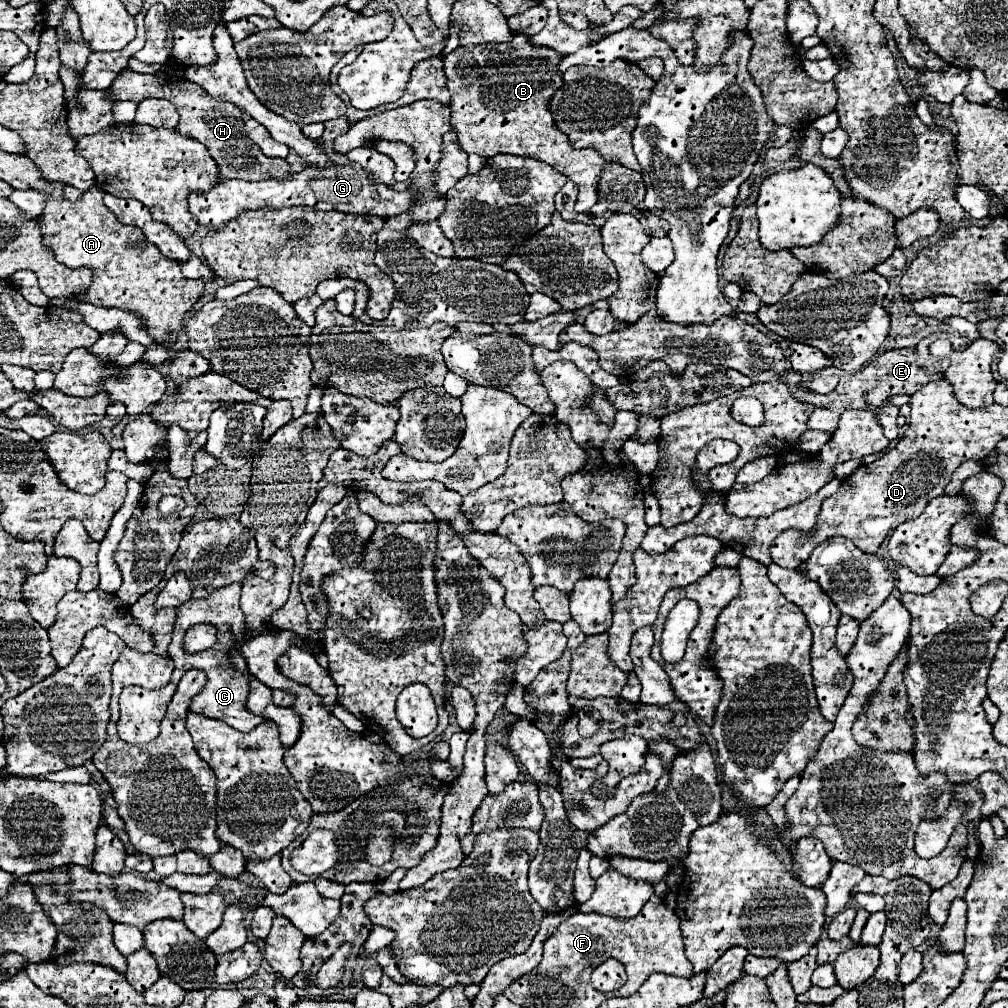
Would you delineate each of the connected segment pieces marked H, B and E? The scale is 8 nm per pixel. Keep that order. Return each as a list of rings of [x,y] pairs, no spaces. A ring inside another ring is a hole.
[[[125,68],[110,87],[111,96],[117,101],[132,101],[140,104],[150,97],[167,98],[177,106],[179,124],[177,132],[183,136],[191,136],[207,146],[211,158],[217,162],[219,178],[241,178],[241,180],[267,180],[267,178],[287,178],[289,176],[289,162],[283,158],[269,158],[265,156],[253,140],[245,134],[245,120],[243,112],[227,102],[209,100],[197,84],[189,84],[189,80],[175,78],[175,76],[151,76],[151,74],[137,74]]]
[[[515,34],[513,40],[505,44],[455,48],[443,58],[443,72],[451,92],[451,132],[457,134],[457,144],[469,154],[475,152],[483,158],[491,158],[505,152],[547,162],[577,184],[579,196],[575,210],[589,212],[599,200],[597,182],[605,166],[611,162],[605,160],[595,148],[573,148],[553,120],[549,102],[555,90],[563,86],[563,74],[557,70],[561,60],[563,56],[553,48],[531,44],[527,34]],[[521,120],[527,120],[525,134],[521,132]]]
[[[935,332],[929,338],[921,340],[919,346],[903,348],[903,350],[889,350],[889,352],[877,356],[867,366],[859,368],[857,372],[841,376],[837,388],[833,392],[829,392],[829,394],[817,394],[817,392],[801,388],[799,382],[803,378],[801,378],[801,374],[797,374],[793,370],[789,374],[785,374],[781,380],[789,386],[789,390],[793,390],[793,396],[797,396],[803,402],[811,402],[817,408],[829,408],[829,410],[833,410],[837,414],[843,414],[845,410],[877,410],[893,394],[909,394],[911,396],[913,392],[917,392],[927,382],[943,378],[945,368],[949,366],[949,360],[947,358],[933,358],[929,354],[929,350],[927,350],[929,344],[935,342],[937,338],[949,338],[951,344],[953,344],[953,350],[965,350],[967,348],[967,340],[963,336],[949,334],[949,332]]]

